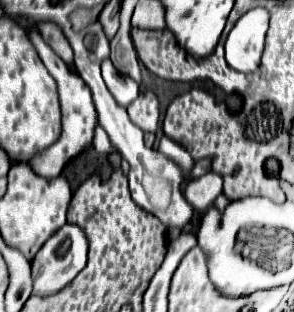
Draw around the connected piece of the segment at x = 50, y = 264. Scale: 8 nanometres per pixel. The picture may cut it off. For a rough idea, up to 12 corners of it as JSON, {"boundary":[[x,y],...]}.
{"boundary":[[64,224],[32,260],[36,296],[68,286],[88,260],[88,238]]}

